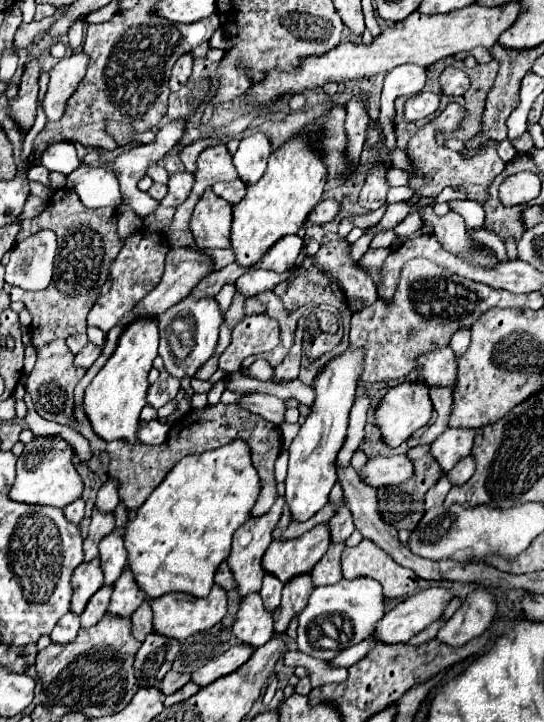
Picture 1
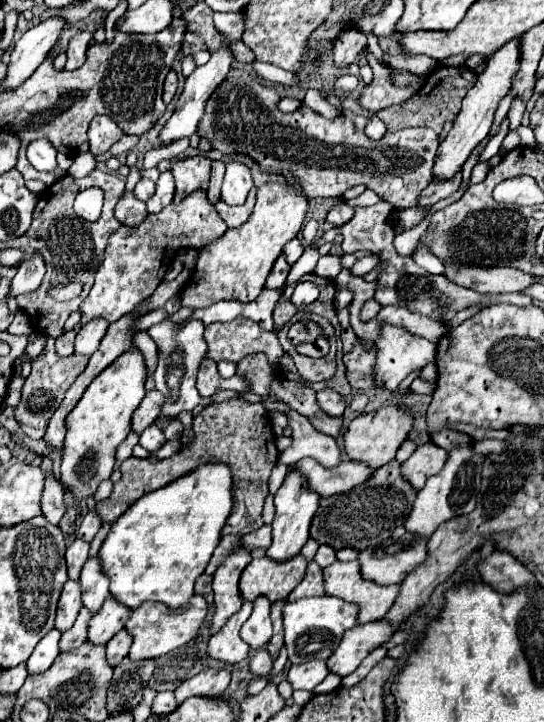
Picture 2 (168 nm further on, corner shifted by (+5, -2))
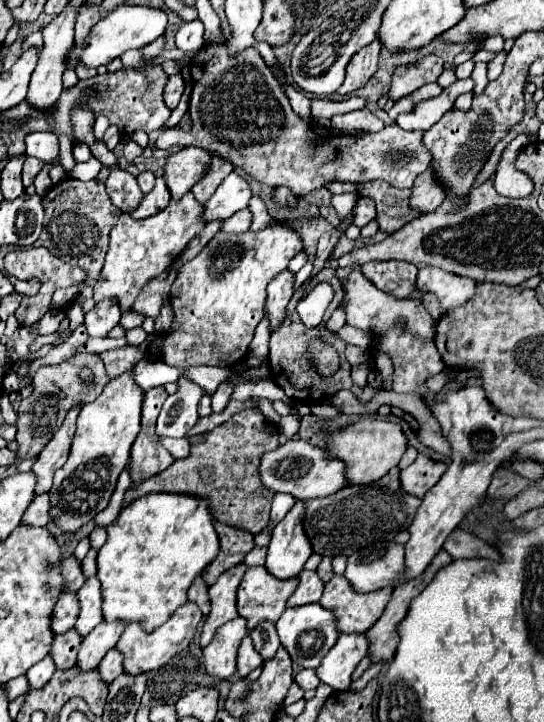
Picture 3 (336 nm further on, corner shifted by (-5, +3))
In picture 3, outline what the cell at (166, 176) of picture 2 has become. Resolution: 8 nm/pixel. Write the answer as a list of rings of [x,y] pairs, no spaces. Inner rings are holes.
[[[162,177],[156,179],[156,187],[144,197],[144,205],[140,205],[140,209],[136,209],[136,213],[132,213],[134,219],[146,219],[150,215],[156,215],[158,211],[162,211],[168,203],[172,201],[172,195],[168,191],[168,185]]]

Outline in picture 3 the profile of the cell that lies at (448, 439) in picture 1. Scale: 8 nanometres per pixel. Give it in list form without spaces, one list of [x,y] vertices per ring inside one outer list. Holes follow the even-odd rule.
[[[420,453],[410,467],[402,469],[400,473],[402,489],[416,497],[424,497],[424,493],[438,483],[438,477],[442,477],[444,471],[446,471],[444,461],[434,461]]]

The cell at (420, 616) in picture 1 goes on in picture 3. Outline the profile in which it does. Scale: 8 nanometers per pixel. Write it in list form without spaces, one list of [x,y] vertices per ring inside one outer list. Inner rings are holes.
[[[342,633],[318,667],[320,681],[334,691],[346,691],[356,665],[368,655],[368,645],[370,641],[364,633]]]

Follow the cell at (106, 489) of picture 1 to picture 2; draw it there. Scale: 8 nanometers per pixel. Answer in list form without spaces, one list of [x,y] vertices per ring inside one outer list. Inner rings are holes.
[[[88,512],[88,514],[84,516],[80,528],[78,528],[76,538],[82,538],[82,540],[86,540],[86,542],[92,542],[92,538],[96,536],[100,524],[102,524],[102,522],[100,522],[100,516],[98,516],[96,512]]]

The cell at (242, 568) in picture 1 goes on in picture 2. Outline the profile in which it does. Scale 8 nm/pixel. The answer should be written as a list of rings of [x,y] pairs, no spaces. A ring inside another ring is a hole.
[[[234,550],[232,556],[214,572],[214,616],[210,624],[210,634],[216,634],[226,620],[236,614],[242,606],[242,596],[238,590],[238,580],[242,570],[250,564],[252,556],[248,550]]]

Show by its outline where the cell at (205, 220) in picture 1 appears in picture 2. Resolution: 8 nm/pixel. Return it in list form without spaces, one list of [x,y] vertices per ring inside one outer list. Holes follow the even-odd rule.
[[[202,190],[188,194],[180,204],[170,204],[158,214],[148,216],[140,226],[134,228],[120,226],[110,234],[104,250],[104,260],[100,262],[96,272],[94,286],[88,298],[80,304],[82,324],[90,322],[92,318],[116,322],[118,318],[130,314],[136,308],[136,304],[146,300],[164,280],[164,270],[178,250],[182,248],[198,250],[208,242],[220,238],[224,232],[226,222],[222,222],[216,208],[208,202],[206,192]]]

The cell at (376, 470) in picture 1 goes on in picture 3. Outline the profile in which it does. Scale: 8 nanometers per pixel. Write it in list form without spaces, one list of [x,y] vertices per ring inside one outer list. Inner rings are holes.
[[[292,439],[276,451],[264,453],[260,463],[260,479],[264,485],[276,493],[290,493],[300,499],[314,499],[314,497],[328,497],[338,489],[348,485],[344,461],[328,457],[328,451],[312,445],[302,439]]]

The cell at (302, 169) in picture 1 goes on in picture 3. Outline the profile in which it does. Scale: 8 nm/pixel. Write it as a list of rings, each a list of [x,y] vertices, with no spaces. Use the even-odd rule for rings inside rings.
[[[272,221],[262,231],[246,231],[240,235],[216,233],[216,237],[190,261],[182,267],[176,281],[170,289],[170,305],[174,309],[174,323],[162,343],[162,361],[172,367],[190,367],[190,365],[228,365],[246,359],[248,345],[252,341],[254,329],[264,317],[266,303],[266,285],[276,277],[276,273],[288,267],[288,261],[302,249],[302,237],[286,221]]]

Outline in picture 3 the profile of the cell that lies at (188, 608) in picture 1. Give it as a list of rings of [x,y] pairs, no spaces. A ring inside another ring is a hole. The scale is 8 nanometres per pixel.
[[[188,601],[176,613],[172,613],[172,617],[164,625],[160,625],[152,633],[144,631],[144,627],[140,623],[130,623],[126,627],[126,631],[122,633],[120,641],[116,643],[116,647],[124,653],[124,671],[144,673],[144,671],[152,671],[152,669],[166,665],[176,653],[180,653],[182,649],[186,649],[190,645],[200,619],[202,619],[200,607],[194,601]]]

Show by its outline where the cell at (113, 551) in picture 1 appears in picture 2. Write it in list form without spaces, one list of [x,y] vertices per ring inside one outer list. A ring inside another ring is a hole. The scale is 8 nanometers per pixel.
[[[92,558],[84,564],[80,574],[80,590],[82,590],[82,604],[90,610],[90,614],[96,614],[104,600],[110,596],[108,592],[108,578],[100,570],[98,558]]]

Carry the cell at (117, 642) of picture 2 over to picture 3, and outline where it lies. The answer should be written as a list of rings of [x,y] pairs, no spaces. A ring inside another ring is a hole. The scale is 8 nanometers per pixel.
[[[114,647],[108,651],[108,655],[98,665],[100,675],[106,683],[112,683],[120,673],[124,673],[124,655]]]

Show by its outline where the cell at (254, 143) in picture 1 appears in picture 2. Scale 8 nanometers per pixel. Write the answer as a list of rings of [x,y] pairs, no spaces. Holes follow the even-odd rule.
[[[230,162],[226,166],[226,176],[224,176],[224,182],[222,182],[220,198],[228,206],[240,206],[242,202],[246,202],[250,188],[252,188],[250,170],[242,162]]]

